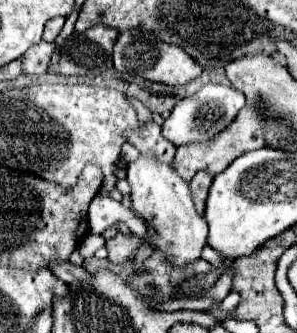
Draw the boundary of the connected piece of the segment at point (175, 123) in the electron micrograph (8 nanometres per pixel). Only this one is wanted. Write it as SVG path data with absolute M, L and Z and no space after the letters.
M214 83L204 85L194 95L178 101L170 117L162 123L162 135L176 147L192 141L206 141L216 133L220 133L224 127L228 127L230 121L236 117L236 113L244 107L244 103L246 103L244 93L240 93L232 85L214 85Z

